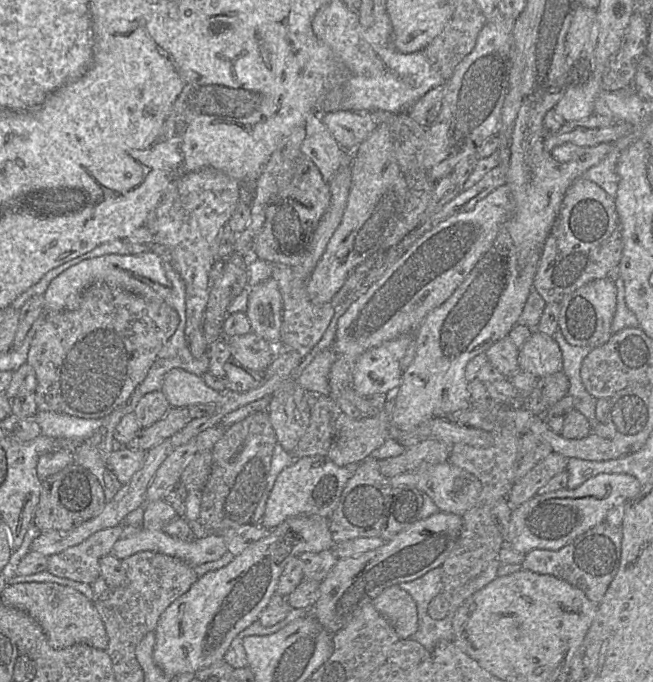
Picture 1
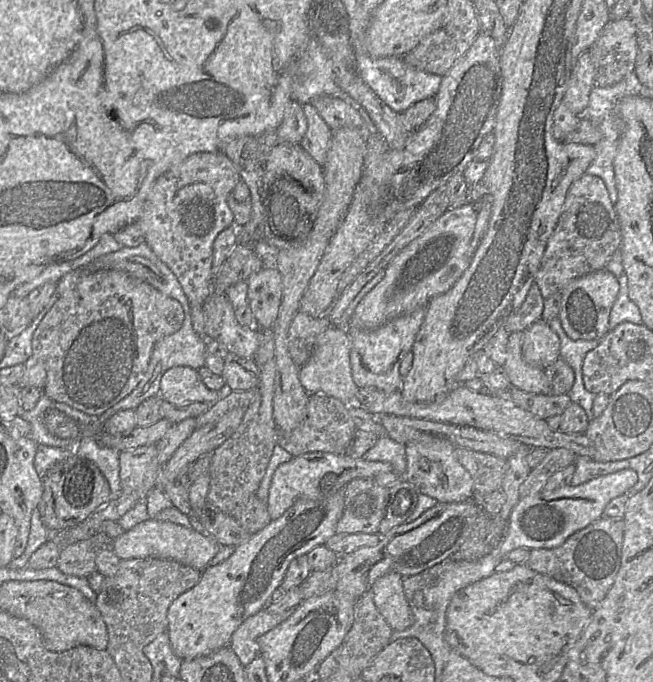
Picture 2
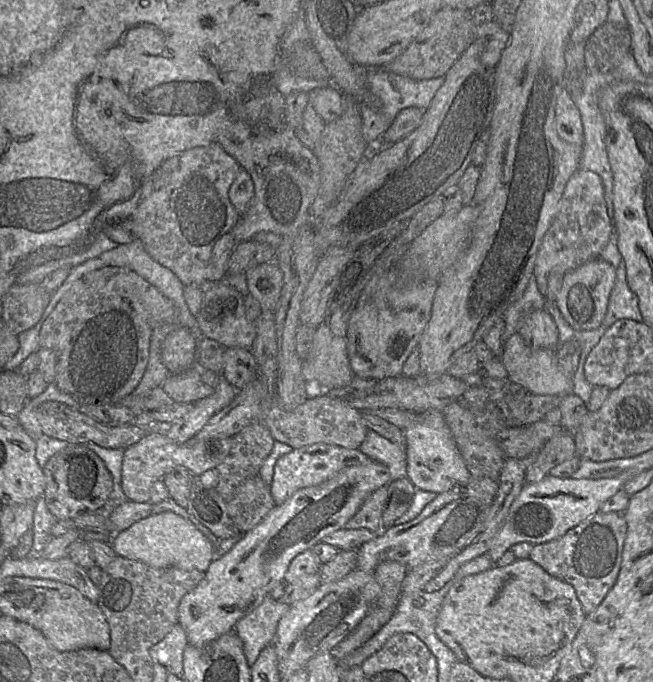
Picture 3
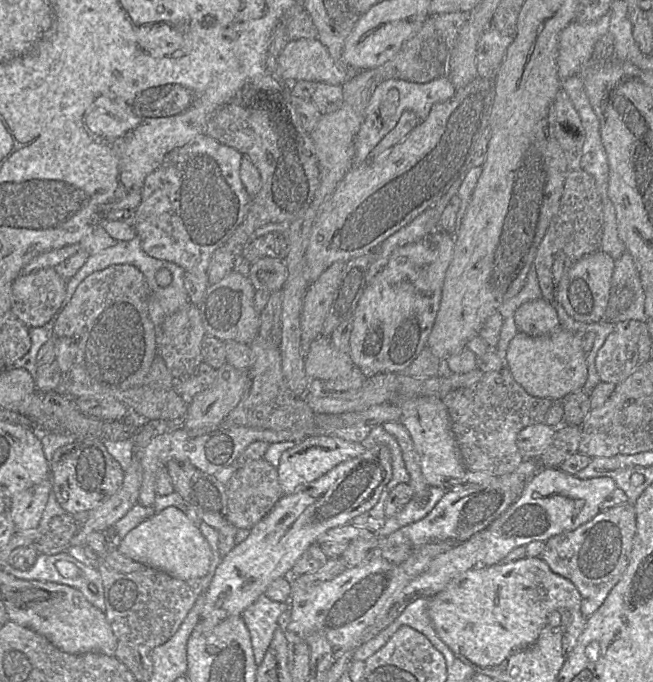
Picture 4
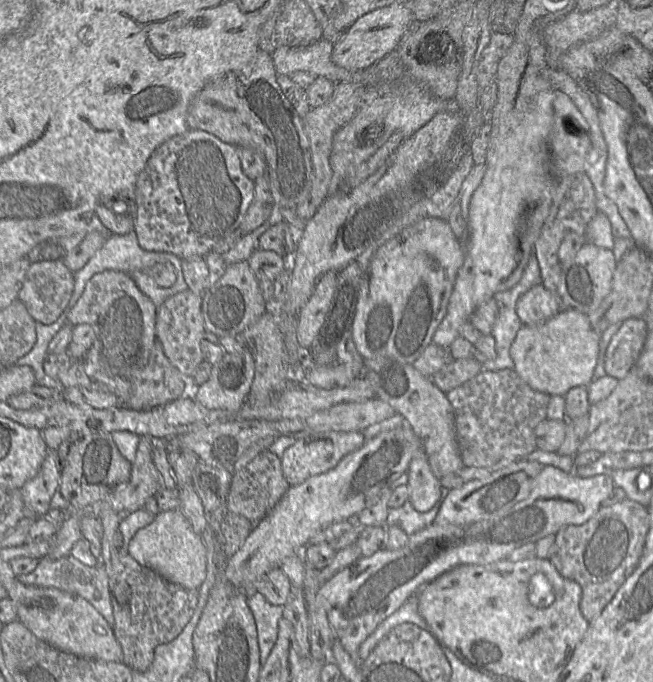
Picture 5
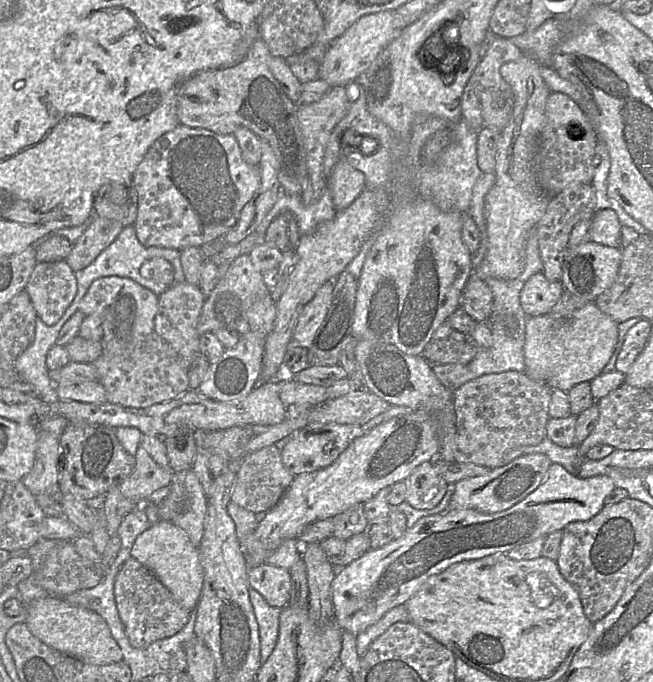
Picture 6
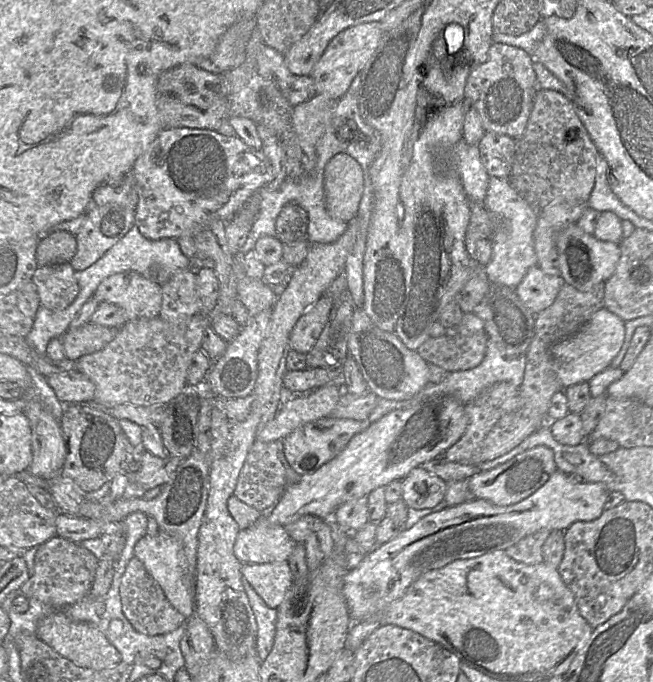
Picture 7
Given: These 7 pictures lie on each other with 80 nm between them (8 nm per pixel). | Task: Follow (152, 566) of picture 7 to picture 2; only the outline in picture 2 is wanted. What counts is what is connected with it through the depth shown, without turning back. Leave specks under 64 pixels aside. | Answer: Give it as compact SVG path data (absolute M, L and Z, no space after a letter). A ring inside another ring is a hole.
M149 518L135 525L111 542L112 551L121 560L157 557L175 560L200 571L207 567L208 562L216 555L219 547L218 542L207 534L200 534L194 529L155 518Z

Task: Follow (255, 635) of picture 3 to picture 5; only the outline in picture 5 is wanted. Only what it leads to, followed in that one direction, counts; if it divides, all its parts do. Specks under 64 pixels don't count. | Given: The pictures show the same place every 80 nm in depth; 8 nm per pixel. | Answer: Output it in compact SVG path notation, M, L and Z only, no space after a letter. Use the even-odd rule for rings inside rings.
M258 592L250 594L248 605L256 624L260 663L264 665L277 641L278 625L283 617L284 606L271 604Z

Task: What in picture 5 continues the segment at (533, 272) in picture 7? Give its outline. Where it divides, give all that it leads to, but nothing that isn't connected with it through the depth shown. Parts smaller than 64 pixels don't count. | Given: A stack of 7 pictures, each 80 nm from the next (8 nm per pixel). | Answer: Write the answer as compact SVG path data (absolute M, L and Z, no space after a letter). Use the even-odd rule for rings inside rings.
M542 284L535 285L519 297L516 312L522 325L538 325L557 315L559 297Z

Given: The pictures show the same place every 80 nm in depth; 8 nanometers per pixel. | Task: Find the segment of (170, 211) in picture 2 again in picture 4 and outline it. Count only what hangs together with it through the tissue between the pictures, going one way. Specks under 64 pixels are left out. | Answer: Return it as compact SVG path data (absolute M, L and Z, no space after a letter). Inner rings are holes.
M206 134L168 152L158 167L146 177L141 201L135 212L136 230L142 249L149 256L179 265L186 272L207 272L213 253L226 243L243 222L253 199L240 179L241 159L239 151Z

